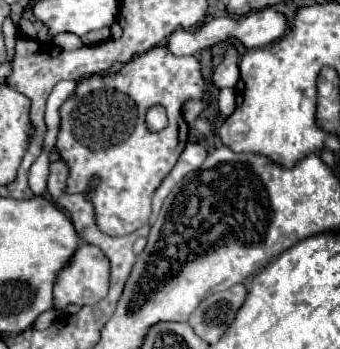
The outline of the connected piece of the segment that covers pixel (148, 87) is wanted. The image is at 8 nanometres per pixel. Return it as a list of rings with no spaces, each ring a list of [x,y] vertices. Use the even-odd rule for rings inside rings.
[[[153,47],[151,51],[147,51],[147,53],[143,53],[143,55],[137,55],[135,59],[131,59],[129,63],[125,63],[117,73],[93,75],[93,77],[89,77],[89,79],[79,81],[77,87],[75,87],[75,91],[73,91],[73,95],[61,105],[61,113],[59,113],[59,115],[61,115],[61,127],[59,127],[59,133],[57,133],[55,149],[59,151],[59,157],[61,157],[61,159],[67,163],[67,167],[69,167],[69,177],[67,177],[67,183],[65,183],[65,191],[67,191],[67,193],[85,193],[85,191],[87,191],[87,185],[89,185],[89,179],[91,179],[93,175],[99,175],[101,183],[99,183],[99,187],[93,191],[91,201],[93,201],[93,205],[95,205],[97,225],[99,225],[99,229],[101,229],[103,233],[107,233],[107,235],[127,235],[127,233],[133,233],[135,229],[139,229],[141,225],[147,223],[149,213],[151,213],[151,197],[153,197],[153,191],[159,187],[159,183],[165,179],[165,175],[175,167],[175,163],[177,163],[181,151],[183,151],[185,145],[187,145],[189,125],[185,123],[185,119],[183,119],[183,115],[181,115],[181,105],[183,105],[187,99],[201,99],[201,95],[204,94],[204,89],[205,80],[201,73],[201,63],[199,63],[195,57],[175,57],[175,55],[171,55],[165,47]],[[153,105],[165,107],[167,117],[169,117],[169,125],[167,125],[165,129],[157,131],[157,133],[155,133],[155,131],[149,131],[149,127],[147,127],[147,123],[145,123],[145,113],[147,113]]]

